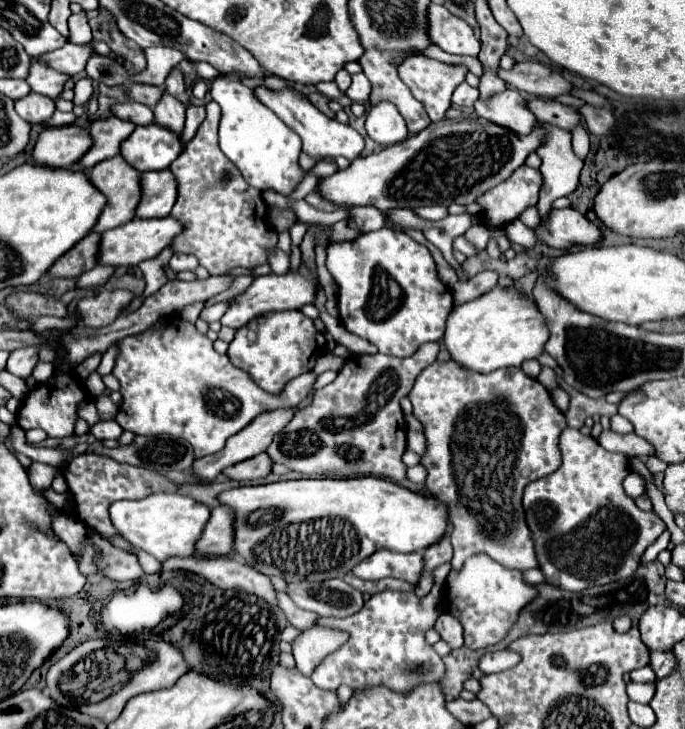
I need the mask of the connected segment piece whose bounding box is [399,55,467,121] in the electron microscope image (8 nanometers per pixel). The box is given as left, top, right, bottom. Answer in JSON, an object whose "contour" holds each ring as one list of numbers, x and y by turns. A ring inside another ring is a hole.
{"contour":[[425,55,407,57,399,67,399,75,405,85,411,89,413,97,423,103,431,121,445,117,445,111,451,105,451,93,455,85,465,79,467,67,447,65]]}

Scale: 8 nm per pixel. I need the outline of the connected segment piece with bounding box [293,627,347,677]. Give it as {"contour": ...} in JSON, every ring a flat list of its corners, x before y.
{"contour":[[311,627,303,631,293,641,293,657,299,671,310,677,313,670,321,661,336,651,336,644,342,644,342,636,347,635,344,631,323,629,323,627]]}

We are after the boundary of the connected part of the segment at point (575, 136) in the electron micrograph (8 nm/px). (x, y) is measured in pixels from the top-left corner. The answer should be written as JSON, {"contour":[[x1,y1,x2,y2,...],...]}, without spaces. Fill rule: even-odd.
{"contour":[[580,124,572,132,572,146,574,153,583,161,590,151,588,131]]}

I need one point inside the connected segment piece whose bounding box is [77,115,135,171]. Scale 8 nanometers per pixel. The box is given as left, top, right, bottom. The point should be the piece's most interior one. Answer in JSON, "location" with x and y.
{"location":[107,133]}

